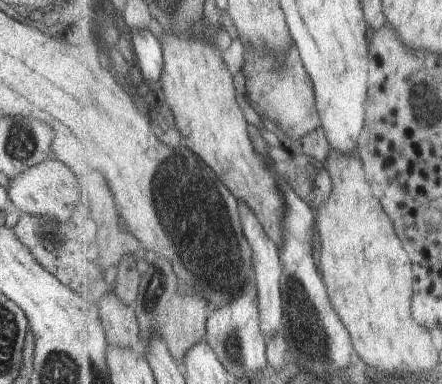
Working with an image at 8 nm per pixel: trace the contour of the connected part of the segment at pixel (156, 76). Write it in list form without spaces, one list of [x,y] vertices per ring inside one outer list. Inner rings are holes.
[[[150,28],[133,30],[133,42],[147,81],[162,81],[166,64],[166,53],[163,42]]]

